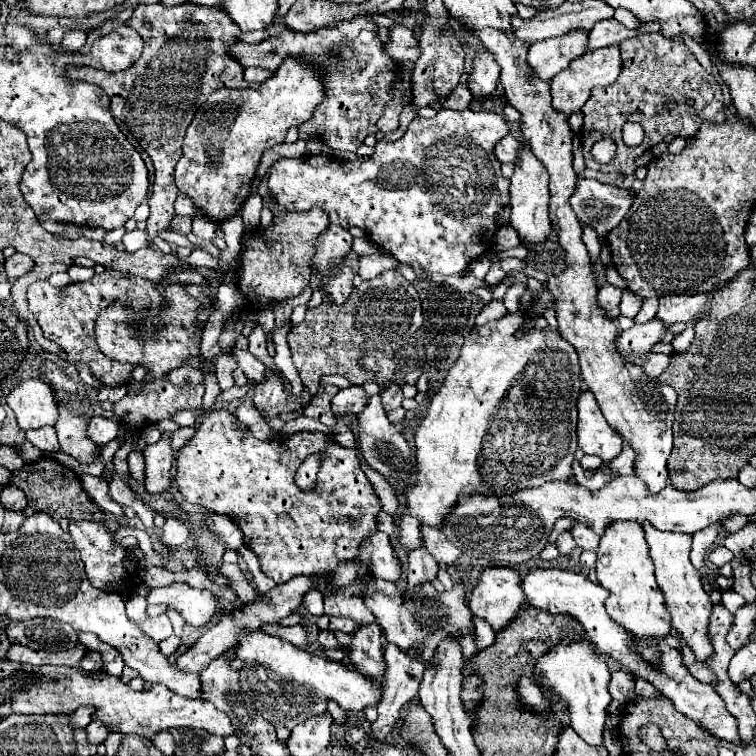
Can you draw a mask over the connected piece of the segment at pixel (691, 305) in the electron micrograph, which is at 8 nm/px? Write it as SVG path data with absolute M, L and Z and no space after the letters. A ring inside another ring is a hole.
M695 293L695 295L665 295L659 299L657 317L663 319L667 325L683 321L689 323L705 311L709 301L709 293Z

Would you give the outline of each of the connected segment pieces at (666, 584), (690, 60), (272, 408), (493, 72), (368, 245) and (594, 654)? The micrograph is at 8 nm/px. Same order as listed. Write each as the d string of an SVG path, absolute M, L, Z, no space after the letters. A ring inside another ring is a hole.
M643 525L643 529L647 535L647 543L649 543L649 555L655 563L655 579L657 579L659 589L663 591L665 605L671 613L671 623L681 633L681 637L687 641L687 645L693 649L697 661L703 663L707 657L713 655L713 647L707 637L707 625L709 625L713 603L701 585L701 573L693 567L689 559L693 535L659 531L659 529L653 529L653 525Z
M661 33L637 35L633 39L621 41L617 47L623 59L623 67L617 81L609 87L593 89L589 101L581 109L585 117L581 129L581 145L587 167L599 169L603 173L623 171L625 175L629 175L633 159L643 155L653 145L661 143L665 135L671 133L673 137L689 139L699 133L703 121L725 121L723 95L719 83L699 65L699 61L687 49L681 37L665 39ZM627 121L637 121L645 131L645 139L637 147L627 147L621 139L621 127ZM603 137L611 137L617 143L617 157L607 165L589 159L591 145Z
M267 369L265 381L255 385L255 395L253 395L253 403L263 413L263 417L275 417L279 413L301 411L303 407L307 407L311 403L311 399L313 399L313 395L305 387L299 397L289 393L285 389L281 377L273 369Z
M489 51L479 53L473 61L473 71L469 73L469 81L467 87L473 95L475 101L481 101L485 97L489 97L495 91L495 85L499 81L499 65L493 59L493 55Z
M361 237L361 239L353 239L353 251L359 256L369 255L369 253L377 253L379 247L373 245L373 241L369 237Z
M579 639L569 645L557 645L549 653L539 657L533 675L539 687L565 701L571 717L571 727L577 731L577 735L581 735L589 745L601 745L605 715L611 703L611 671L605 661L605 655L601 655L601 651L589 639Z

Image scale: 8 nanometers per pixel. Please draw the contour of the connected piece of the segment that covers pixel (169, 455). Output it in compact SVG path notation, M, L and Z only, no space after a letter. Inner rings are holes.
M171 431L161 433L161 439L143 449L145 457L145 489L149 493L163 493L169 489L171 467L173 467L173 449L171 449Z

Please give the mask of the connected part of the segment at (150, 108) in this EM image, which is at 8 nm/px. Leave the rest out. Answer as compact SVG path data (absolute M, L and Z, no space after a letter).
M161 3L137 5L133 17L127 19L125 25L137 29L145 41L143 55L133 67L117 73L87 65L81 69L69 67L69 77L73 81L87 81L103 87L111 97L113 117L119 119L149 153L155 167L155 181L149 197L151 215L147 219L147 239L151 241L159 237L159 233L169 231L171 219L175 217L173 203L177 187L173 181L173 167L181 157L185 129L189 127L195 111L219 87L247 87L243 81L243 67L229 53L231 45L239 43L241 29L229 21L225 9L193 3L173 7L165 7Z

